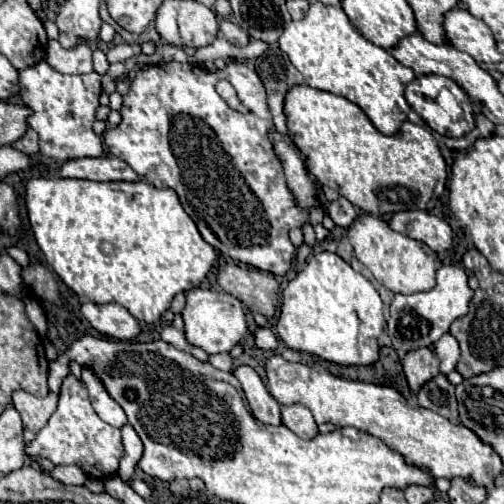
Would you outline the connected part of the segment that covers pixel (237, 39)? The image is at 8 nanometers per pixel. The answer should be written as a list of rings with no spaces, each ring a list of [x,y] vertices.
[[[219,18],[219,30],[221,30],[221,34],[223,34],[229,42],[233,42],[233,44],[237,44],[237,46],[245,46],[245,44],[249,42],[247,32],[241,30],[241,28],[239,28],[237,24],[233,24],[233,22],[225,22],[225,20]]]

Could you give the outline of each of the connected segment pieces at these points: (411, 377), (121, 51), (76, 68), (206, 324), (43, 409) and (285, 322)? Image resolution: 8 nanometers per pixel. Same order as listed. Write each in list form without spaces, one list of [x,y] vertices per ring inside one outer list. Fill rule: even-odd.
[[[419,348],[403,358],[403,372],[407,376],[411,392],[417,394],[423,382],[429,382],[435,378],[435,374],[439,374],[439,360],[431,348]]]
[[[119,44],[119,46],[113,46],[107,50],[107,60],[109,60],[109,64],[113,64],[113,62],[123,62],[137,54],[141,54],[139,44]]]
[[[49,40],[45,48],[45,62],[62,74],[87,74],[93,70],[91,48],[87,44],[77,44],[71,50],[59,46],[57,40]]]
[[[193,288],[185,296],[187,296],[187,304],[183,308],[185,336],[193,346],[199,346],[207,354],[217,354],[217,352],[229,352],[243,340],[247,332],[247,320],[243,304],[235,296],[223,290],[209,290],[209,288]]]
[[[15,390],[13,406],[21,414],[25,440],[33,440],[35,434],[45,426],[49,416],[55,412],[57,394],[47,394],[45,398],[37,398],[25,390]]]
[[[317,252],[307,260],[307,266],[287,284],[283,290],[283,306],[281,306],[281,316],[277,320],[277,332],[281,340],[299,352],[309,352],[315,354],[323,360],[335,362],[335,364],[371,364],[379,358],[379,346],[377,338],[383,332],[383,302],[375,286],[371,284],[369,278],[365,278],[361,272],[353,270],[339,254],[335,252]]]

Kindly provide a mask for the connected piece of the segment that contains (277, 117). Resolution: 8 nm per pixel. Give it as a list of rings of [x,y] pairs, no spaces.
[[[267,50],[265,54],[261,54],[255,60],[255,72],[259,74],[261,82],[265,84],[267,104],[273,114],[273,122],[275,122],[277,130],[287,138],[283,98],[291,86],[303,84],[303,76],[299,74],[299,70],[295,70],[295,66],[287,58],[287,54],[283,54],[281,50]]]

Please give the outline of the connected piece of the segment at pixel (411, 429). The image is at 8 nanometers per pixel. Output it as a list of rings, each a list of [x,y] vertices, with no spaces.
[[[279,354],[267,358],[265,372],[267,390],[279,404],[307,406],[313,412],[317,424],[331,422],[341,428],[353,426],[357,430],[373,434],[381,438],[387,446],[403,454],[409,464],[425,466],[435,478],[451,480],[455,476],[461,476],[471,484],[491,486],[495,476],[503,474],[501,458],[493,452],[491,446],[483,444],[475,432],[471,432],[463,424],[455,426],[447,418],[427,408],[409,404],[395,388],[337,378],[321,368],[315,370],[305,364],[287,362]]]

